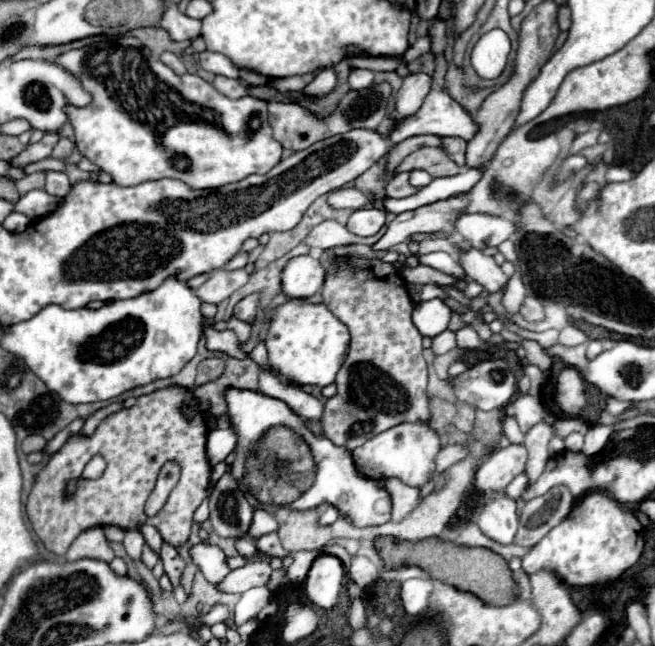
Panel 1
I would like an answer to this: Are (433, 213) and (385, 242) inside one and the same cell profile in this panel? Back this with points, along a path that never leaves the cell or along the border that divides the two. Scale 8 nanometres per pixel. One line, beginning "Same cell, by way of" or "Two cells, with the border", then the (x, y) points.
Same cell, by way of (409, 224)

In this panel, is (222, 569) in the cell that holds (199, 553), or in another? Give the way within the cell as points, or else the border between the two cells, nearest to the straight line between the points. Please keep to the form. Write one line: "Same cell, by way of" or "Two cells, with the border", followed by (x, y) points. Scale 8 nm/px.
Same cell, by way of (210, 561)

